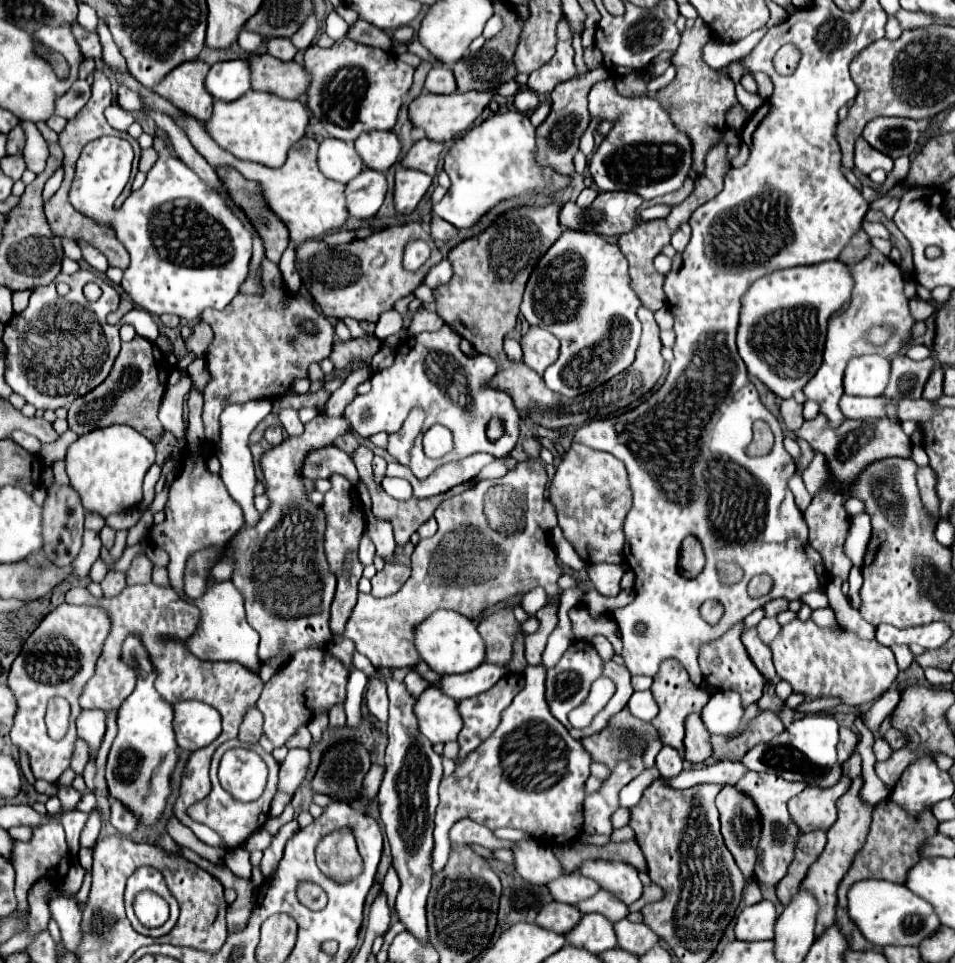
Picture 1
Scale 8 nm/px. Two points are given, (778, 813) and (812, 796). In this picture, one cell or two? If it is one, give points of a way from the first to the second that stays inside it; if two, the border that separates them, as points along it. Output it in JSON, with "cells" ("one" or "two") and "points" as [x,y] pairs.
{"cells":"two","points":[[802,834],[801,828],[792,820],[788,802],[795,795],[802,793],[806,787]]}

